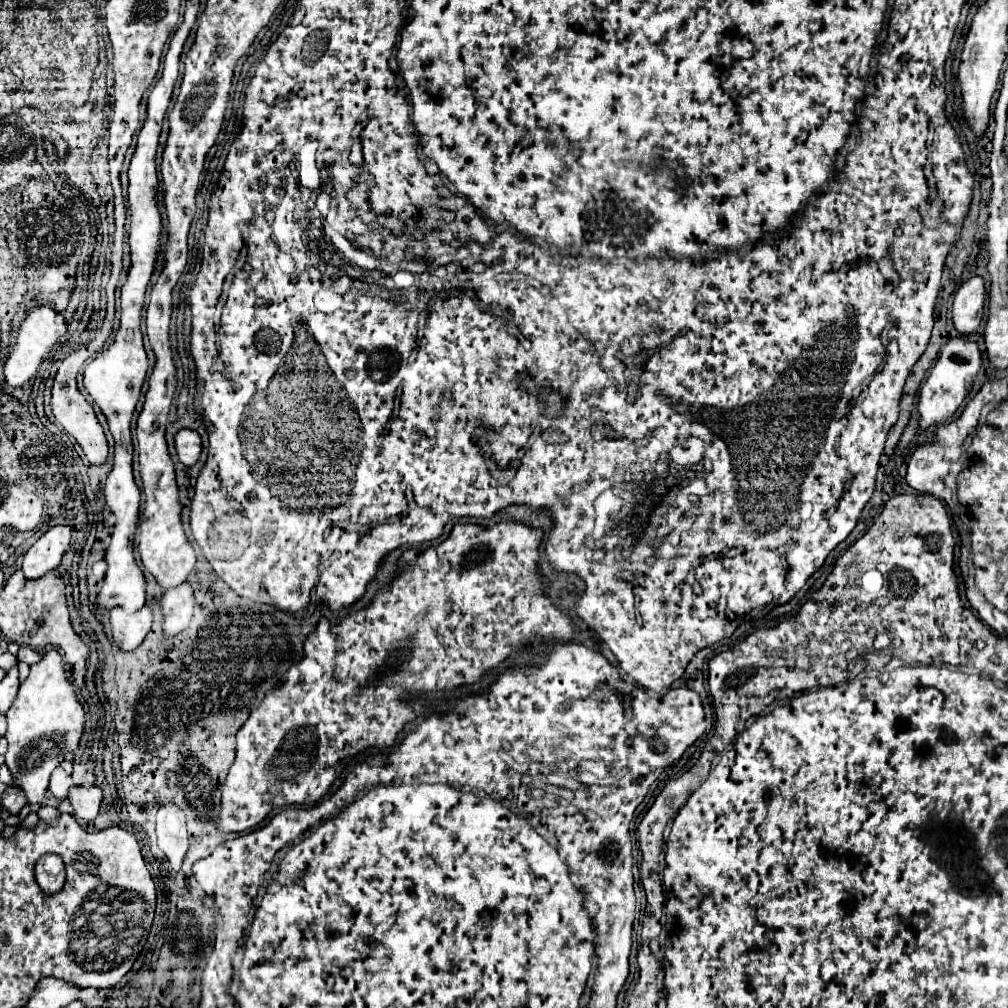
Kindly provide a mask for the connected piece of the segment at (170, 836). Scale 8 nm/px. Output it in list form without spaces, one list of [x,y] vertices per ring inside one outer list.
[[[163,804],[157,812],[157,840],[173,870],[181,868],[187,852],[185,816],[177,804]]]

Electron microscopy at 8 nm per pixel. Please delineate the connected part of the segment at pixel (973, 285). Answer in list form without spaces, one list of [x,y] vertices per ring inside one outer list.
[[[973,276],[961,284],[953,300],[953,324],[959,334],[973,334],[983,316],[985,304],[985,280],[983,276]]]

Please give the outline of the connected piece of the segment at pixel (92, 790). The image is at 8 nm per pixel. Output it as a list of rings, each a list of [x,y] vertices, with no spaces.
[[[75,786],[69,790],[69,802],[73,804],[73,816],[77,820],[93,820],[99,814],[103,790],[99,786]]]

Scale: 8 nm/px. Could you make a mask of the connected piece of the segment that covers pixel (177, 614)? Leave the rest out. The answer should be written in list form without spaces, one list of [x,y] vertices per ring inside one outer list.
[[[183,582],[177,588],[171,588],[165,592],[163,600],[163,614],[165,614],[165,632],[167,636],[175,636],[181,630],[189,626],[189,620],[193,616],[193,606],[195,606],[195,594],[193,586],[189,582]]]

